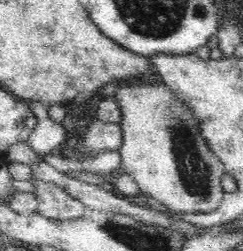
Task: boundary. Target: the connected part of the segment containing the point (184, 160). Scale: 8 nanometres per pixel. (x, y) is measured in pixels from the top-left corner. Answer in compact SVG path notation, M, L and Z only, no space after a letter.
M126 82L118 87L118 91L111 89L111 92L122 113L120 167L109 174L81 170L67 176L98 185L106 181L114 183L118 174L126 172L136 180L139 191L150 195L170 211L179 212L180 215L216 211L222 205L225 194L220 183L225 171L198 133L197 121L187 106L180 103L162 82L140 85Z

